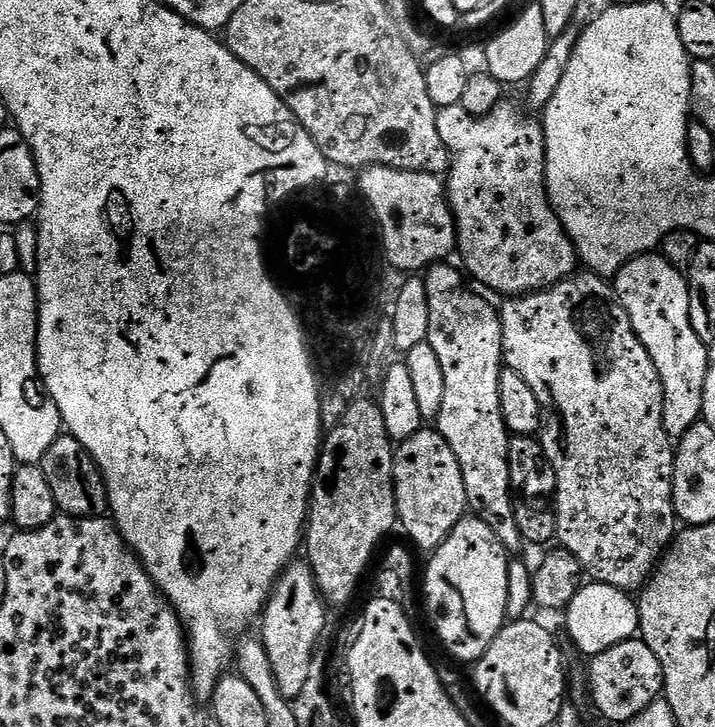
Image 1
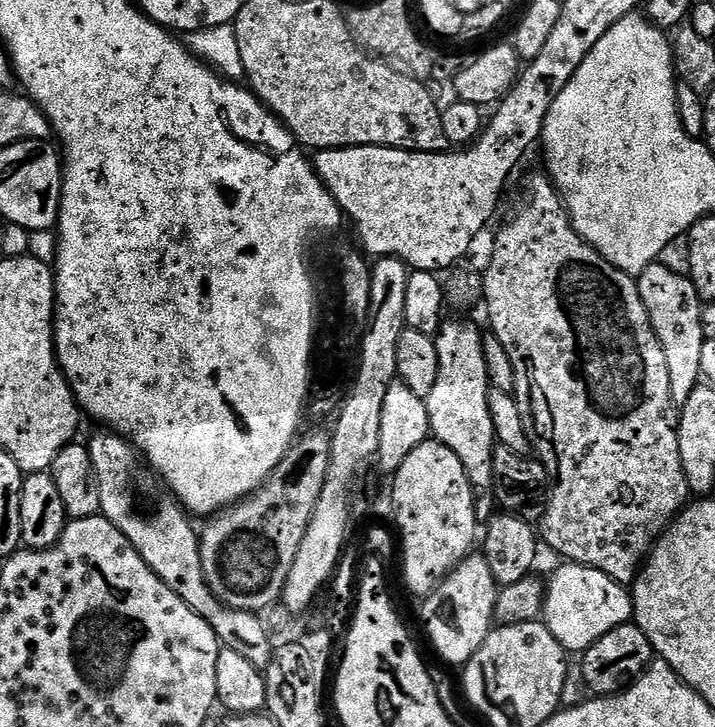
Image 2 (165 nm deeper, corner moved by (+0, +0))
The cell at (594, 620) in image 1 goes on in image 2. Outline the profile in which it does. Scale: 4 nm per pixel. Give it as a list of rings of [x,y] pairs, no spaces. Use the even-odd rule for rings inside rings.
[[[571,562],[561,565],[553,574],[552,581],[547,581],[542,620],[548,625],[550,634],[558,638],[565,653],[583,654],[587,648],[594,646],[594,642],[598,642],[598,638],[633,619],[632,597],[625,585],[614,582],[602,574],[602,570]]]

